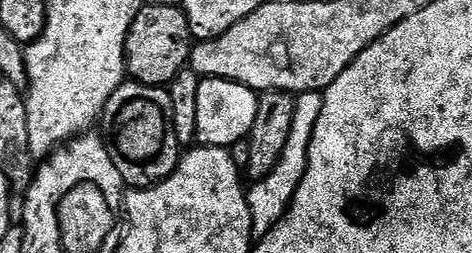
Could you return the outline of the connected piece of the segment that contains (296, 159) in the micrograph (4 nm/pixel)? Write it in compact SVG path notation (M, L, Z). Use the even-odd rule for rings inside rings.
M317 92L302 94L296 99L295 112L291 120L291 136L287 136L287 148L283 148L279 164L275 164L275 168L267 177L254 181L253 187L248 187L254 235L260 236L271 232L275 224L279 224L281 217L289 211L289 205L293 202L306 168L309 167L309 145L313 139L313 129L319 120L319 112L323 112L324 103L324 97Z

